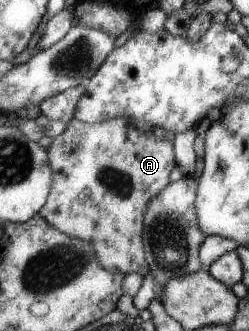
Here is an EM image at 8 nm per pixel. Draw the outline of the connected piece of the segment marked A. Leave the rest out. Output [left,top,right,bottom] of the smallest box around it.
[39,117,177,278]

